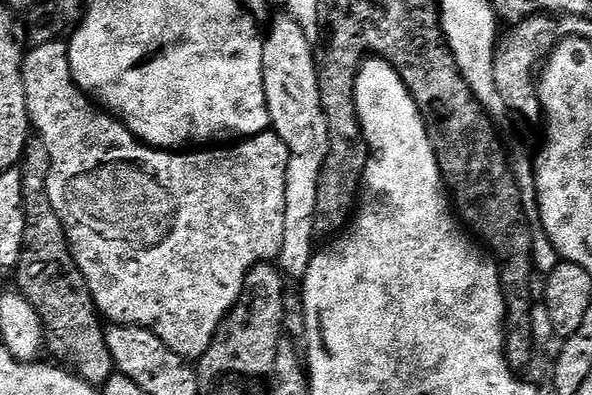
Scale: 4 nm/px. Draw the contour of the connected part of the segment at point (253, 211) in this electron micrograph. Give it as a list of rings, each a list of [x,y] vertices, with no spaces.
[[[56,38],[48,40],[46,44],[36,44],[30,49],[32,52],[28,51],[26,55],[24,55],[23,86],[25,102],[27,103],[27,118],[30,127],[32,129],[35,127],[34,135],[45,146],[45,150],[49,150],[49,162],[51,163],[49,170],[47,171],[47,193],[49,194],[49,202],[53,206],[53,210],[57,210],[57,218],[61,218],[63,229],[67,235],[67,245],[71,247],[71,253],[77,262],[77,266],[81,270],[81,274],[85,274],[85,282],[89,282],[89,294],[95,303],[95,311],[99,313],[104,321],[110,322],[111,324],[132,324],[138,328],[148,328],[153,334],[157,334],[157,338],[161,338],[161,342],[165,342],[165,346],[169,346],[169,350],[173,350],[178,356],[184,358],[198,358],[202,356],[204,350],[211,345],[211,340],[215,336],[215,331],[219,328],[219,323],[225,319],[228,310],[237,302],[237,298],[243,289],[243,283],[247,281],[249,270],[253,270],[253,266],[257,266],[258,264],[265,264],[274,261],[279,255],[281,241],[285,239],[285,170],[287,169],[287,163],[289,162],[289,152],[285,146],[285,142],[281,142],[281,138],[274,132],[274,130],[268,130],[261,134],[257,134],[256,136],[248,136],[240,139],[238,142],[228,143],[231,144],[228,148],[219,148],[223,146],[211,146],[206,150],[164,150],[162,148],[150,148],[149,145],[136,138],[134,134],[132,134],[122,122],[115,119],[110,112],[100,110],[96,107],[91,97],[75,83],[75,79],[71,73],[69,54],[67,53],[68,45],[64,43],[64,41],[62,44],[61,41],[62,39]]]

